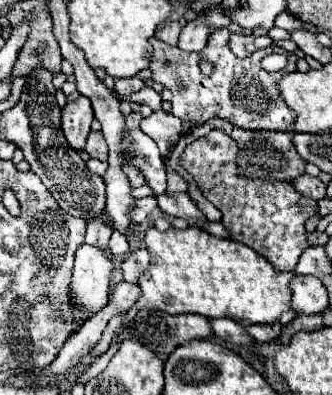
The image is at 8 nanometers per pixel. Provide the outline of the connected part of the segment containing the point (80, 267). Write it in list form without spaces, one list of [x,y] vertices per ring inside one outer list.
[[[82,244],[76,250],[70,296],[74,298],[80,322],[106,306],[112,290],[112,272],[114,256],[106,250],[90,244]]]

